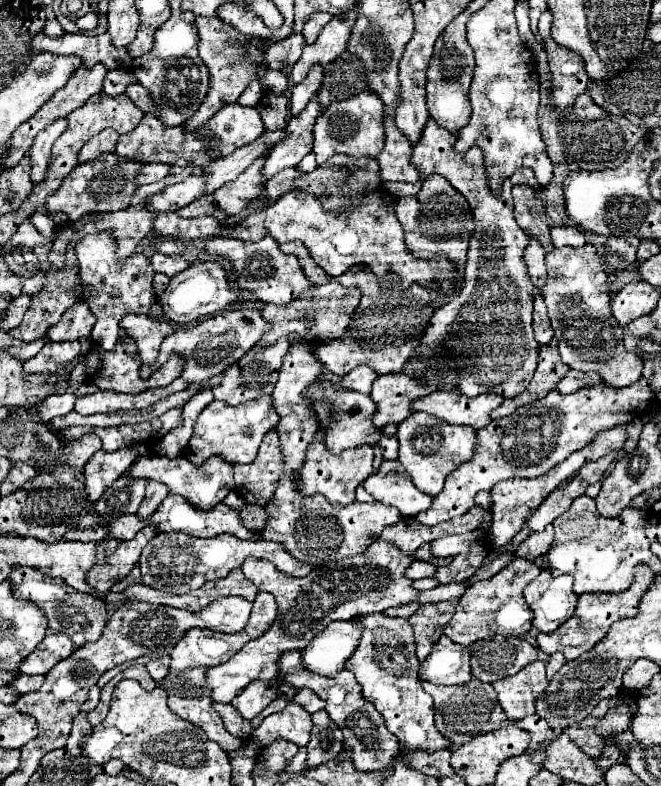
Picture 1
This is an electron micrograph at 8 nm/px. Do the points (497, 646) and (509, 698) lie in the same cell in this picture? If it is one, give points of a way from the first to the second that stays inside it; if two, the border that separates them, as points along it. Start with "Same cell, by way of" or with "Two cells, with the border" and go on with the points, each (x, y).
Two cells, with the border (492, 684), (506, 677), (516, 675), (526, 665), (538, 660)

